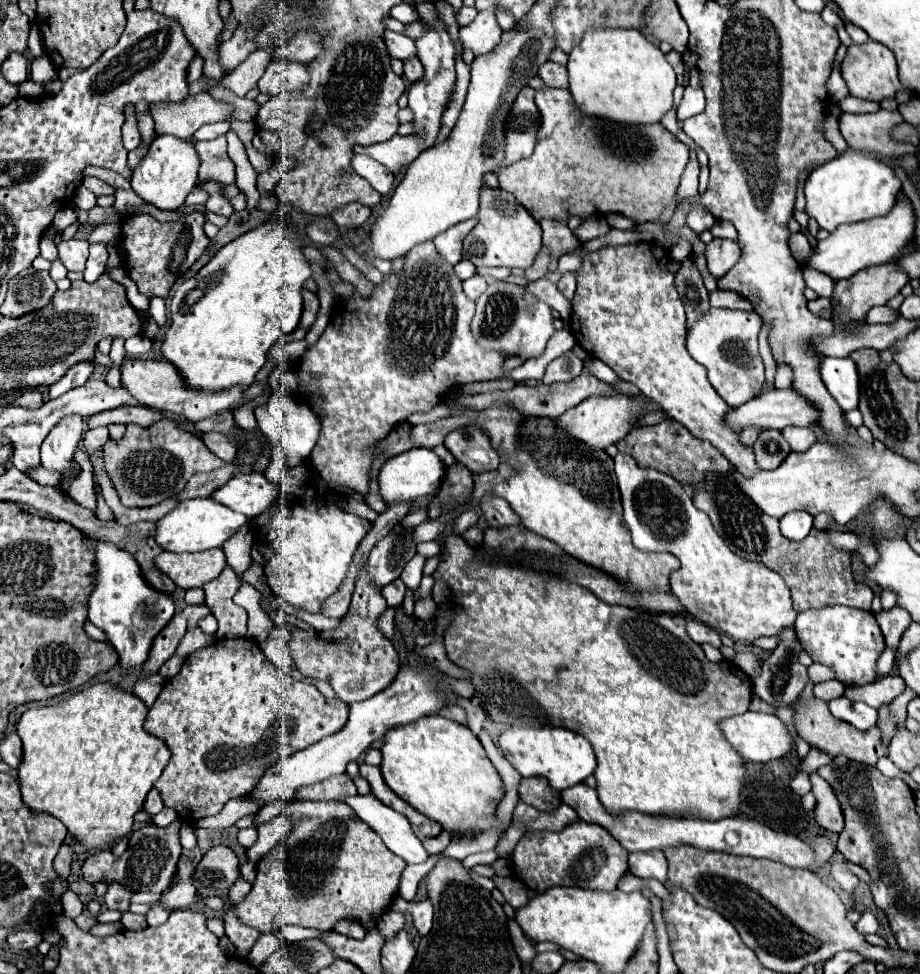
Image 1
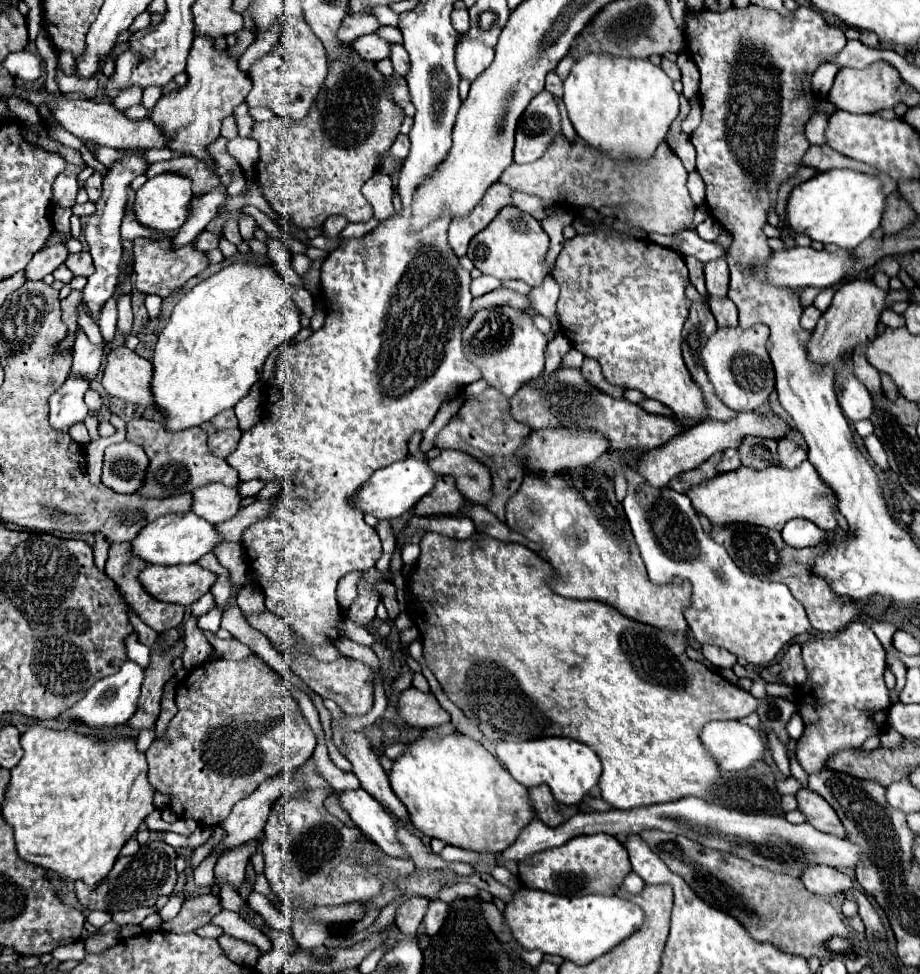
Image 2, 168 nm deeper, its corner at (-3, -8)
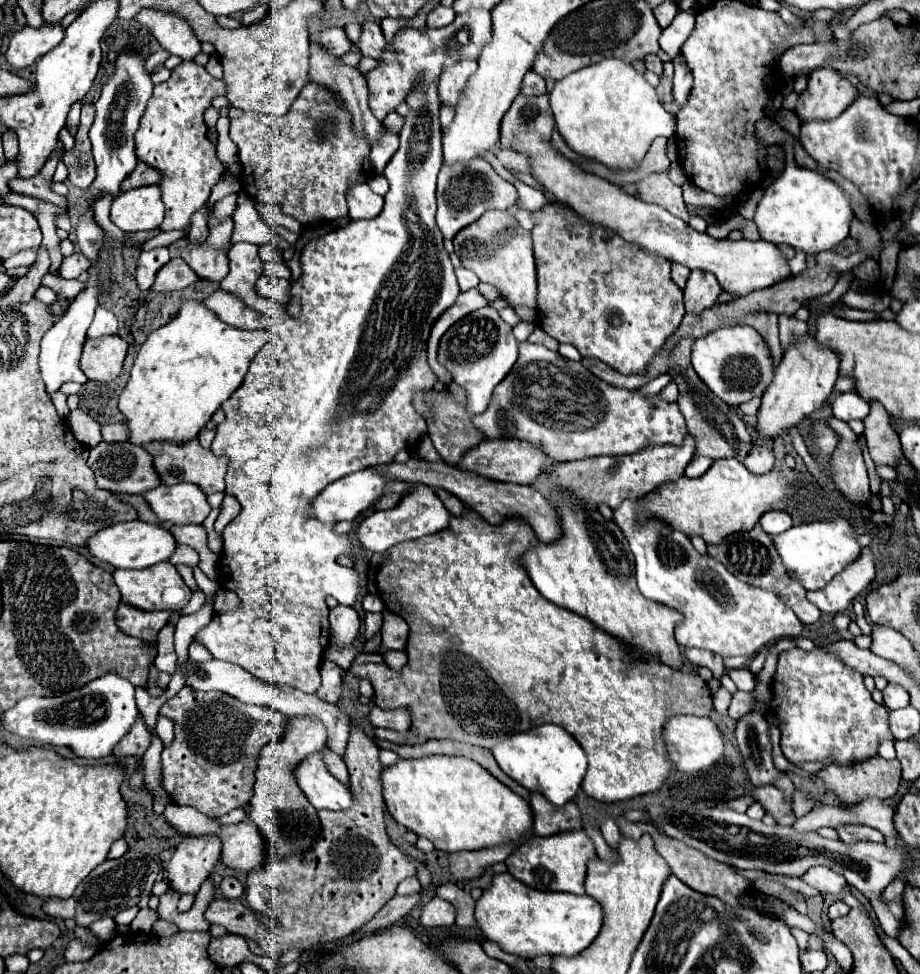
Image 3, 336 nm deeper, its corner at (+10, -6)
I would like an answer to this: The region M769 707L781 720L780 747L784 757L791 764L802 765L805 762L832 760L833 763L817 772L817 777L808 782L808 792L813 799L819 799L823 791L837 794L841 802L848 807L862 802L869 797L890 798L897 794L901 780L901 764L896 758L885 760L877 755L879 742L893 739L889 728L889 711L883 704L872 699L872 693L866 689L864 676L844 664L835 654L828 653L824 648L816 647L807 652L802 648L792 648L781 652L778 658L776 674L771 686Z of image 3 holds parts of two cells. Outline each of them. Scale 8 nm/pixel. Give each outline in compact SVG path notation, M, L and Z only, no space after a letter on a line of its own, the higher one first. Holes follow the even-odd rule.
M798 647L781 652L769 707L781 720L784 757L797 766L828 759L839 765L863 762L877 755L879 742L893 739L889 711L872 699L862 673L822 647L809 652Z
M875 755L863 762L849 765L832 763L823 770L819 770L816 775L816 779L809 781L806 788L813 799L818 801L823 791L829 791L837 794L841 802L846 803L848 807L853 807L862 802L862 799L869 797L882 799L894 797L901 782L901 764L896 758L885 760L880 755Z

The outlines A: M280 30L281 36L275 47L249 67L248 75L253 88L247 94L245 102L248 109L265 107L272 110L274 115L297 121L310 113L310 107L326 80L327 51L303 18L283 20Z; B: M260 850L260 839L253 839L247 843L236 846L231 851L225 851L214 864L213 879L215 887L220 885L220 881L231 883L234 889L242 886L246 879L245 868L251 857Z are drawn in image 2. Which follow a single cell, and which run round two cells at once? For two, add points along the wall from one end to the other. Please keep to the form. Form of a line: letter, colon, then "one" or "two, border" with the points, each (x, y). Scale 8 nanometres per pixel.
A: one
B: one

